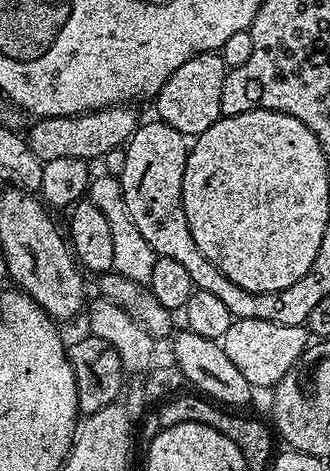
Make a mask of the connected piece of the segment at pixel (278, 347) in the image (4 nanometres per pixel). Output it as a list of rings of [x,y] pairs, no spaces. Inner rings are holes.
[[[234,319],[231,329],[219,340],[223,353],[231,357],[231,362],[239,368],[239,373],[255,389],[276,388],[284,375],[301,359],[311,336],[304,326],[275,325],[275,321],[258,319]]]

